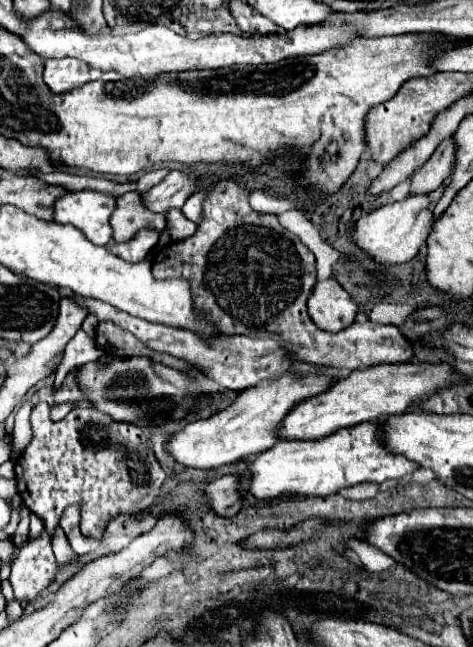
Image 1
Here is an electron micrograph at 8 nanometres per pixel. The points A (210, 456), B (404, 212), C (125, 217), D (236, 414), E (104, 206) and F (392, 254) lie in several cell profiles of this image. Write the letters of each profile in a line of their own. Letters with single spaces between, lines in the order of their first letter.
A D
B F
C
E

